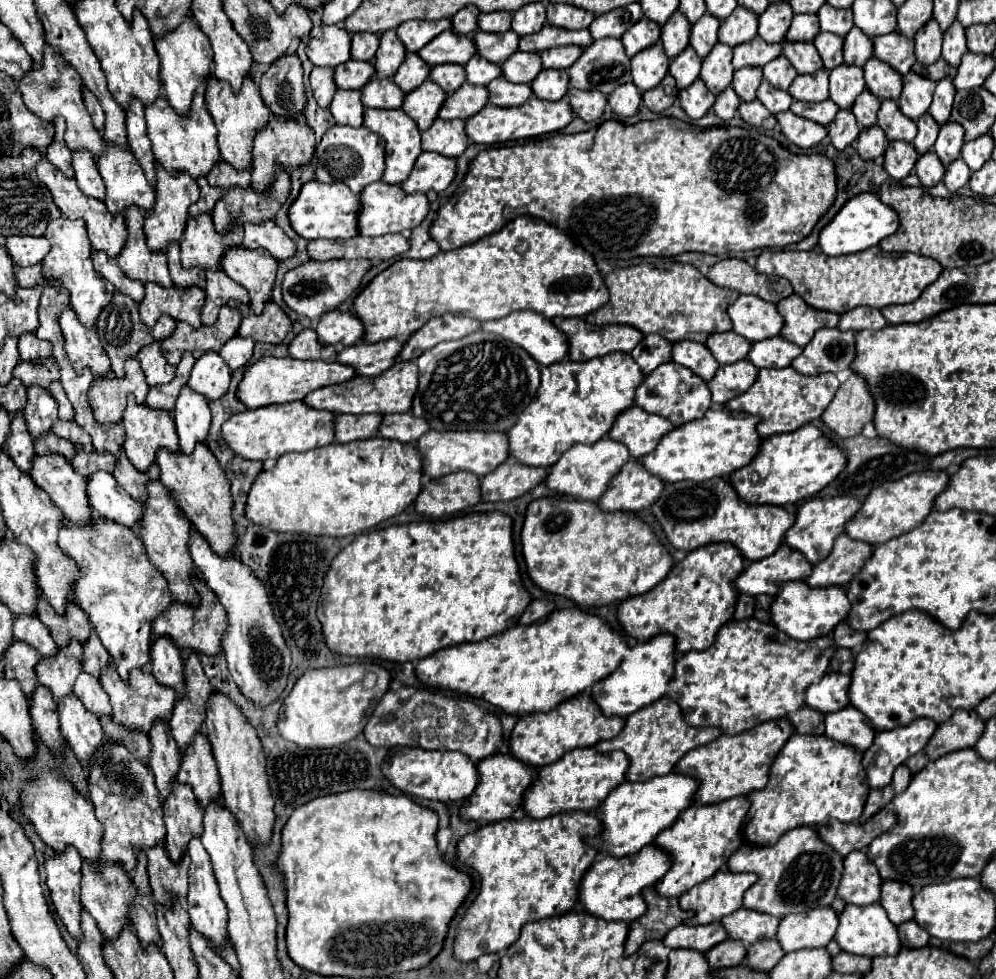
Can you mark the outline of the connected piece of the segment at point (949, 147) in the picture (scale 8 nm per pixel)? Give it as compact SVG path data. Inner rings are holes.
M949 122L941 126L933 150L939 156L939 160L943 162L943 166L949 166L953 160L959 158L959 152L963 146L963 134L965 130L957 122Z

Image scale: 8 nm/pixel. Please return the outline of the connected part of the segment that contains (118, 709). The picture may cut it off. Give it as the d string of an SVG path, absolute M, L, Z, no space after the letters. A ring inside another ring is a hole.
M109 662L105 668L101 668L101 676L99 682L103 686L103 690L107 692L107 696L111 698L111 706L113 706L113 720L129 726L133 730L149 730L153 720L161 718L167 720L169 718L169 708L173 708L173 700L177 698L177 692L169 686L163 686L155 680L155 676L147 674L143 668L135 668L129 672L129 678L123 680L117 674L117 668L113 662Z

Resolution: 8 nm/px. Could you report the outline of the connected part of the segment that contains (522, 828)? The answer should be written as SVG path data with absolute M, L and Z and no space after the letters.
M561 812L541 820L529 816L523 816L519 820L507 818L485 824L479 830L463 836L457 842L457 860L459 864L465 864L477 872L479 892L457 924L453 956L461 962L473 962L483 954L501 952L517 940L523 924L569 912L577 904L577 880L581 880L585 870L597 856L597 850L583 844L583 840L587 836L597 836L599 832L601 822L597 816L591 816L587 812Z

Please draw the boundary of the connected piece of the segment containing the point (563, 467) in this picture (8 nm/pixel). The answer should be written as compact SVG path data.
M601 438L593 446L573 446L547 470L545 486L569 498L597 500L601 492L605 492L611 476L615 476L627 460L629 450L625 448L625 444L609 438Z

